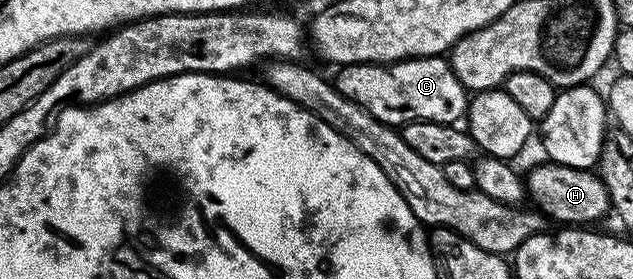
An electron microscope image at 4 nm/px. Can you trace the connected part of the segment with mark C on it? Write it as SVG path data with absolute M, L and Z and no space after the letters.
M429 55L419 59L400 59L396 63L348 63L341 68L336 78L336 86L348 101L356 101L372 113L380 121L390 124L391 127L401 128L404 123L411 123L417 119L431 119L437 123L457 124L465 116L468 106L468 92L450 68L449 58L440 55Z

